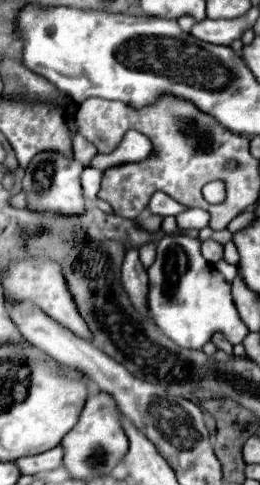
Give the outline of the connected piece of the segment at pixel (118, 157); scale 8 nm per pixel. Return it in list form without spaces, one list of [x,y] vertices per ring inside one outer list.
[[[127,131],[117,149],[109,155],[97,155],[91,165],[97,169],[107,169],[119,163],[133,163],[133,161],[145,161],[153,155],[153,143],[139,131]]]

